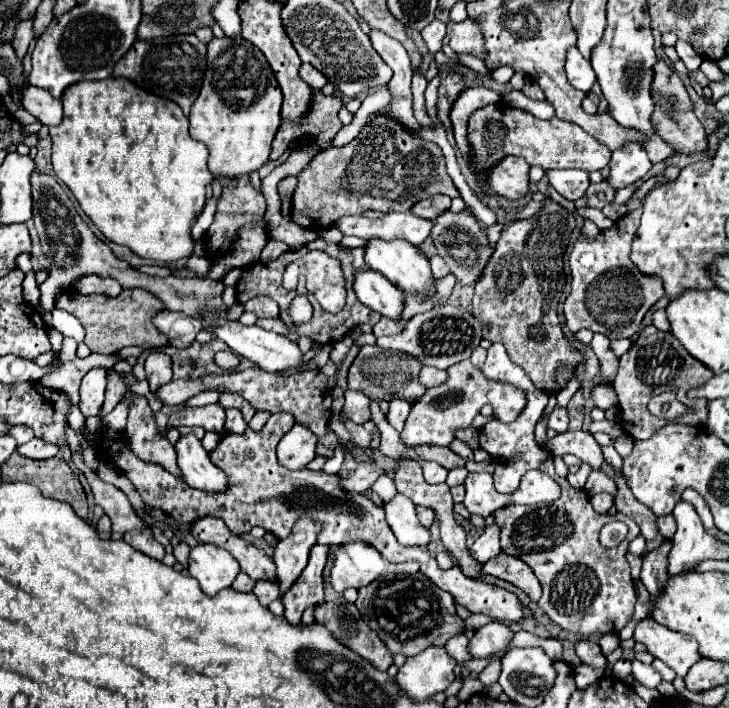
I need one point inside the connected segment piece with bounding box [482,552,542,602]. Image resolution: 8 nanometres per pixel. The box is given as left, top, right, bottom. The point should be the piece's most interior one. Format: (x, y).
(510, 569)

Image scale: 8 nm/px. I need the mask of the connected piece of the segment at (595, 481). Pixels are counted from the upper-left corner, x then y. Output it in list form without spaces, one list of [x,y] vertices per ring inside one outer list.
[[[590,472],[584,490],[586,490],[590,496],[596,494],[596,492],[608,492],[608,494],[614,496],[614,494],[616,494],[616,484],[614,484],[606,474],[602,474],[602,472]]]

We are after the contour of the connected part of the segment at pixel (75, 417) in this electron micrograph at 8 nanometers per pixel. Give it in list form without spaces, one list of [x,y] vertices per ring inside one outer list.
[[[70,400],[70,407],[71,407],[71,411],[68,417],[68,422],[69,422],[69,426],[74,429],[74,430],[78,430],[82,427],[85,426],[85,418],[82,415],[81,411],[79,410],[79,408],[76,408],[76,406],[74,406]]]

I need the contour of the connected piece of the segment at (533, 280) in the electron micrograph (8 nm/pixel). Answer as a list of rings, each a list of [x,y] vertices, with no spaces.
[[[548,202],[538,214],[536,220],[516,220],[508,224],[496,244],[496,250],[484,268],[484,274],[476,282],[476,292],[472,298],[472,314],[482,324],[482,338],[490,342],[502,342],[510,360],[518,364],[532,380],[532,384],[548,394],[554,390],[564,390],[566,384],[558,384],[558,368],[564,364],[572,364],[574,368],[584,362],[584,352],[576,350],[572,342],[562,334],[562,324],[558,320],[558,304],[564,298],[564,264],[562,256],[568,248],[570,234],[576,228],[576,218],[564,206],[556,202]]]

